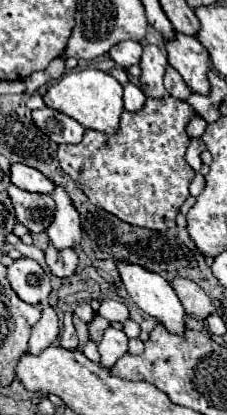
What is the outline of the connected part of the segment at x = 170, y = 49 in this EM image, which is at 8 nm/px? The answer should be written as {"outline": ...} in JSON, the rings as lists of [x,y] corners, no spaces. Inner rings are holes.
{"outline":[[[177,31],[173,39],[165,39],[165,49],[167,49],[169,65],[179,71],[179,75],[193,89],[193,93],[209,95],[211,89],[207,81],[209,53],[197,41],[197,37]]]}

